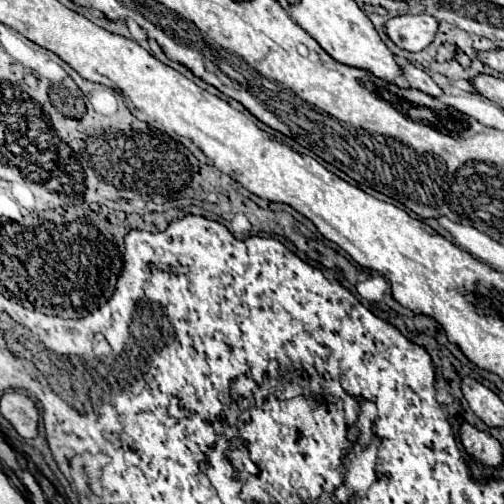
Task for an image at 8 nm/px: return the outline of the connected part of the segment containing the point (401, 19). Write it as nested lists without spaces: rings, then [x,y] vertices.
[[[399,15],[387,23],[389,39],[407,51],[421,51],[433,43],[439,21],[431,15]]]

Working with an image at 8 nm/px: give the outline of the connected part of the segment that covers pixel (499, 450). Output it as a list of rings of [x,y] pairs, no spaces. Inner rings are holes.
[[[461,423],[459,439],[473,461],[489,469],[497,469],[503,465],[503,447],[493,435],[477,429],[471,423]]]

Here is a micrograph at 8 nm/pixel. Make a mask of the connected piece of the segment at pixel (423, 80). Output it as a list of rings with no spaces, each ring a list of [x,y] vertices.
[[[413,63],[401,65],[401,71],[403,71],[405,81],[409,83],[409,87],[415,87],[415,89],[419,89],[419,91],[423,91],[423,93],[433,95],[433,97],[441,97],[441,95],[443,95],[443,91],[435,85],[435,81],[433,81],[423,69],[415,67]]]

